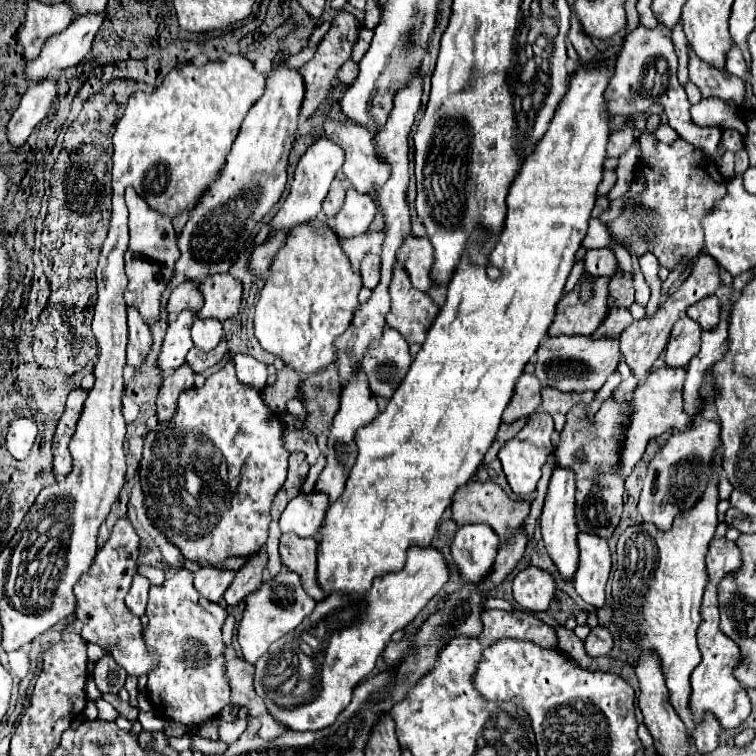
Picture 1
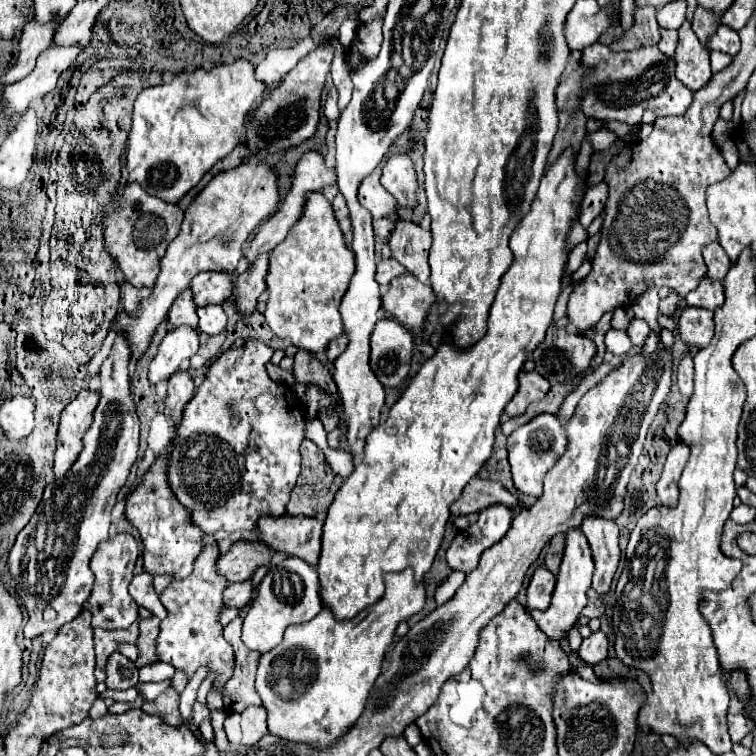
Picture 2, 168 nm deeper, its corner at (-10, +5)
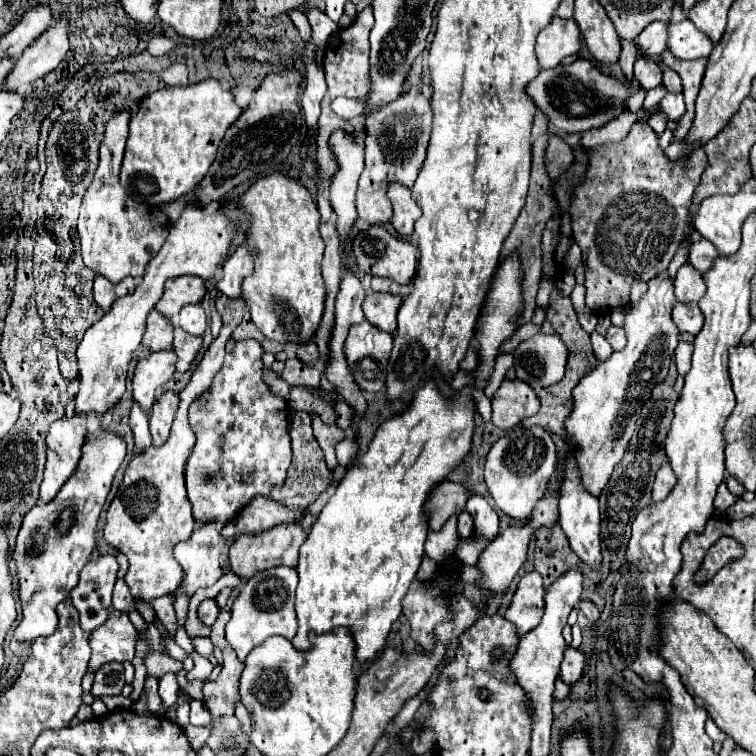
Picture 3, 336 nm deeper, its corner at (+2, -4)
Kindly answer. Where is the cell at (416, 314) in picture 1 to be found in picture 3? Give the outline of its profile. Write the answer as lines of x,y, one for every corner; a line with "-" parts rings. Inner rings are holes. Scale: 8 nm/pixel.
372,292
366,296
364,302
364,316
370,324
374,324
376,328
380,328
382,332
394,334
398,328
396,322
396,314
400,310
402,304
402,296
392,296
392,294
380,294
380,292

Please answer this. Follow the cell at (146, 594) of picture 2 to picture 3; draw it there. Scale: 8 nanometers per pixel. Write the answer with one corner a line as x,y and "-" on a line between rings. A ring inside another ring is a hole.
118,580
116,586
114,586
114,594
112,594
112,606
116,610
124,612
124,610
130,610
132,604
134,604
134,598
132,598
126,582
124,580

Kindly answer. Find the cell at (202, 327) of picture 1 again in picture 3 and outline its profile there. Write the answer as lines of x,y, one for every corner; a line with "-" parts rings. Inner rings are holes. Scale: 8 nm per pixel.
188,304
188,306
184,306
182,312
178,314
176,322
178,322
178,326
184,332
188,332
192,336
202,336
204,330
206,330
206,326
208,326
204,308
200,304

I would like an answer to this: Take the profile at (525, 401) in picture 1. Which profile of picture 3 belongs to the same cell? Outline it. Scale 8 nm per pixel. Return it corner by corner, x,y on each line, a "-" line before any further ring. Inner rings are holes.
504,380
502,386
498,388
498,392
492,398
492,424
502,428
502,430
508,430
508,428
516,426
522,418
532,416
536,412
538,412
538,396
522,380

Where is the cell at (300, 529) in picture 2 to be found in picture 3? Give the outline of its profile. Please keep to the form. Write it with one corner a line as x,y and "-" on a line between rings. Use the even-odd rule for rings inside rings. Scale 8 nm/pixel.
254,498
232,522
228,522
222,528
222,536
232,538
240,534
256,536
264,530
270,530
280,524
292,524
296,522
296,514
290,508
284,508
282,504
270,500
270,498

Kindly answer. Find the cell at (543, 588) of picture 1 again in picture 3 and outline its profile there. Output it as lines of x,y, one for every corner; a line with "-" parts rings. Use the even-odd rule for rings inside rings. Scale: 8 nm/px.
528,572
526,576
522,576
518,584
518,590
506,612
506,620
516,624
518,634
526,634
540,622
542,612
544,612
542,576
538,572

